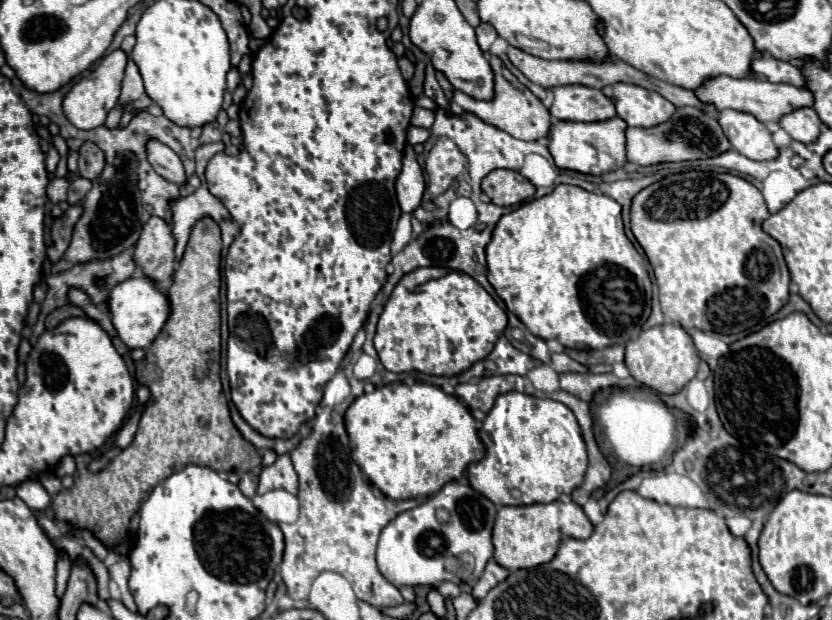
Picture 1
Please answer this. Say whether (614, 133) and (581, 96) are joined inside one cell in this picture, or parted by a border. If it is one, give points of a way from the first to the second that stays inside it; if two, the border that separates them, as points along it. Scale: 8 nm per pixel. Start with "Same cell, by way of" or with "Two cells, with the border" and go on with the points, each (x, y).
Two cells, with the border (554, 120), (565, 120), (572, 122), (601, 122), (602, 120), (609, 120), (610, 118), (615, 118), (617, 115)

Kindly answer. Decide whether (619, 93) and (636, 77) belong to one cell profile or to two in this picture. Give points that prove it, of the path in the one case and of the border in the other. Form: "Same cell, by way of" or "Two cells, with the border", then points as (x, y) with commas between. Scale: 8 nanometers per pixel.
Two cells, with the border (602, 89), (618, 82), (635, 84), (636, 86), (646, 88), (646, 90), (658, 92), (660, 96), (672, 102), (677, 109)

